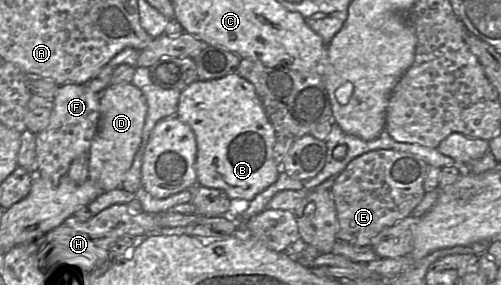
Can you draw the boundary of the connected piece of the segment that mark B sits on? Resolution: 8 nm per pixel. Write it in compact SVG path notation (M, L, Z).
M237 73L207 81L196 80L181 91L176 116L192 129L197 147L195 170L200 186L219 189L233 200L251 201L278 179L280 166L273 158L276 131L255 87Z

